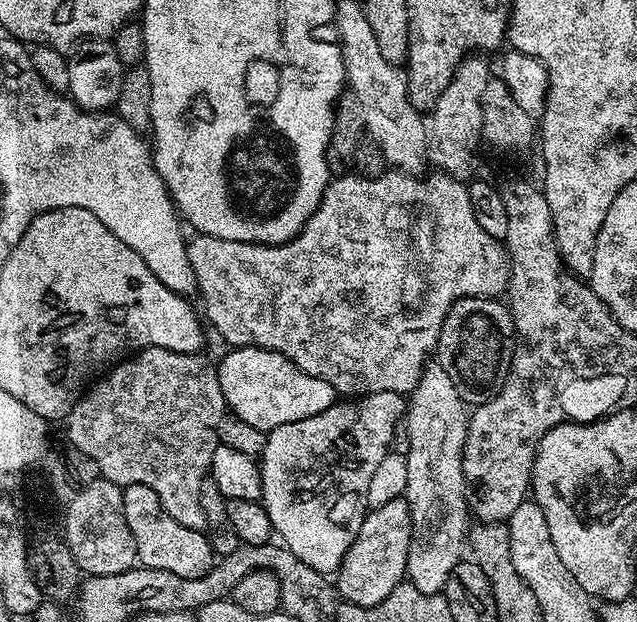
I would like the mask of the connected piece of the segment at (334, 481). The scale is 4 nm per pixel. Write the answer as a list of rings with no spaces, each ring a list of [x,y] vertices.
[[[380,391],[379,394],[338,401],[321,414],[299,422],[287,422],[266,435],[259,457],[263,478],[260,501],[271,518],[280,543],[292,550],[295,558],[326,574],[336,573],[341,567],[351,542],[355,542],[359,534],[359,526],[365,521],[368,483],[389,451],[395,428],[398,429],[406,410],[407,402],[402,393]]]

